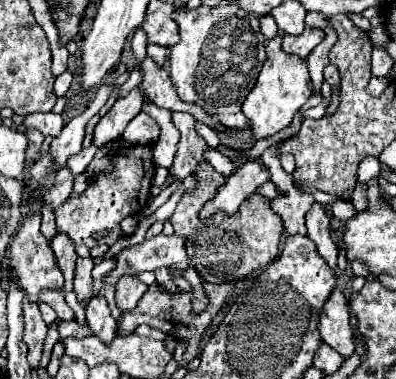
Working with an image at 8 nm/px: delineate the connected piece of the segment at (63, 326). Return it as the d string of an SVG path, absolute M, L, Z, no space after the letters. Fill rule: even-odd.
M58 321L58 333L60 333L60 339L68 339L68 337L86 337L86 335L92 335L88 327L76 323L76 321Z

